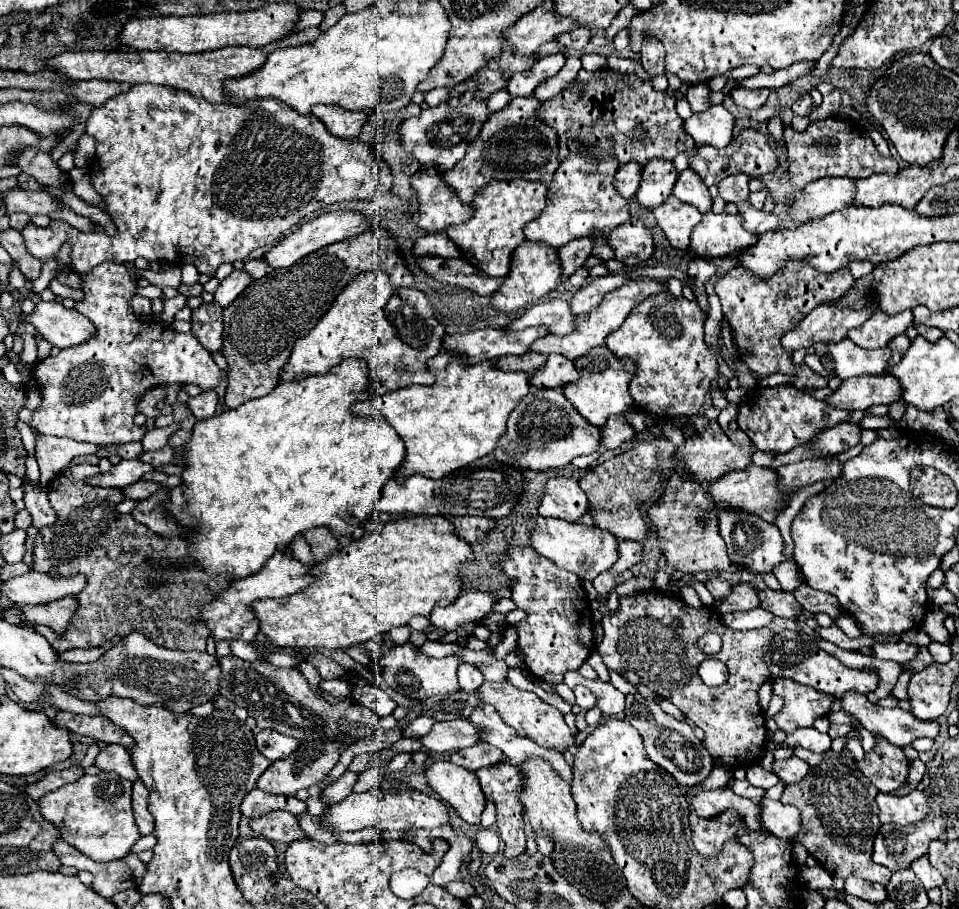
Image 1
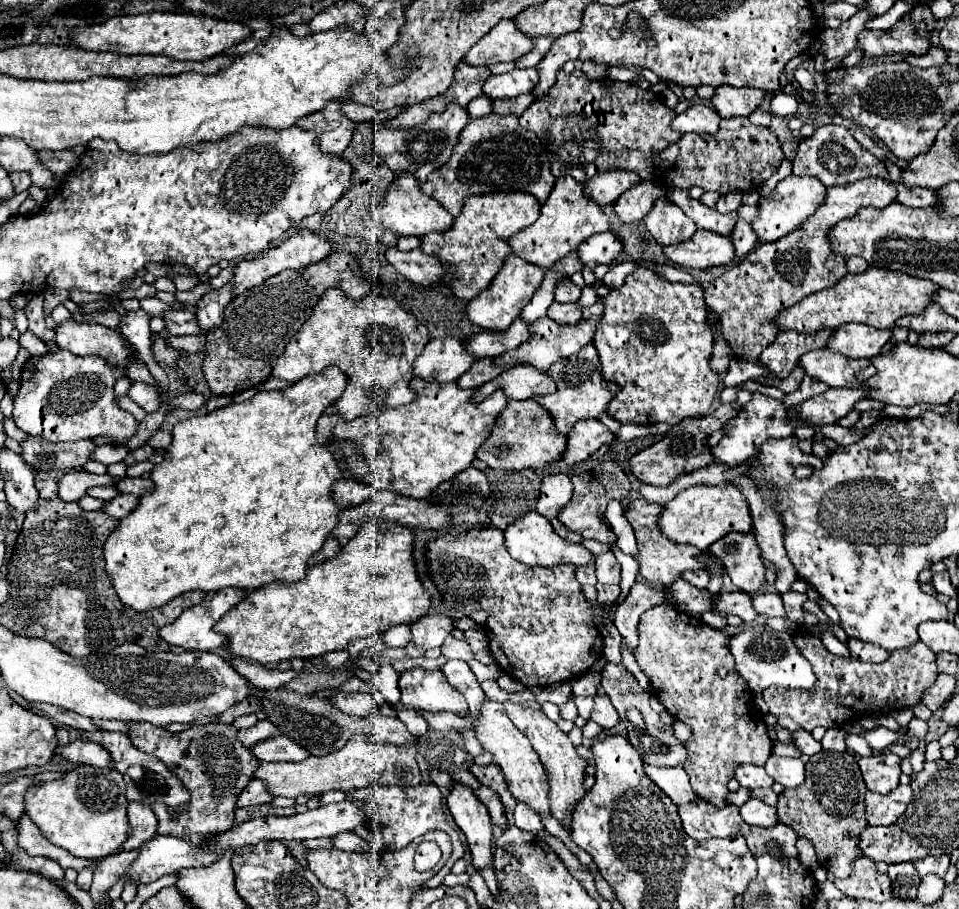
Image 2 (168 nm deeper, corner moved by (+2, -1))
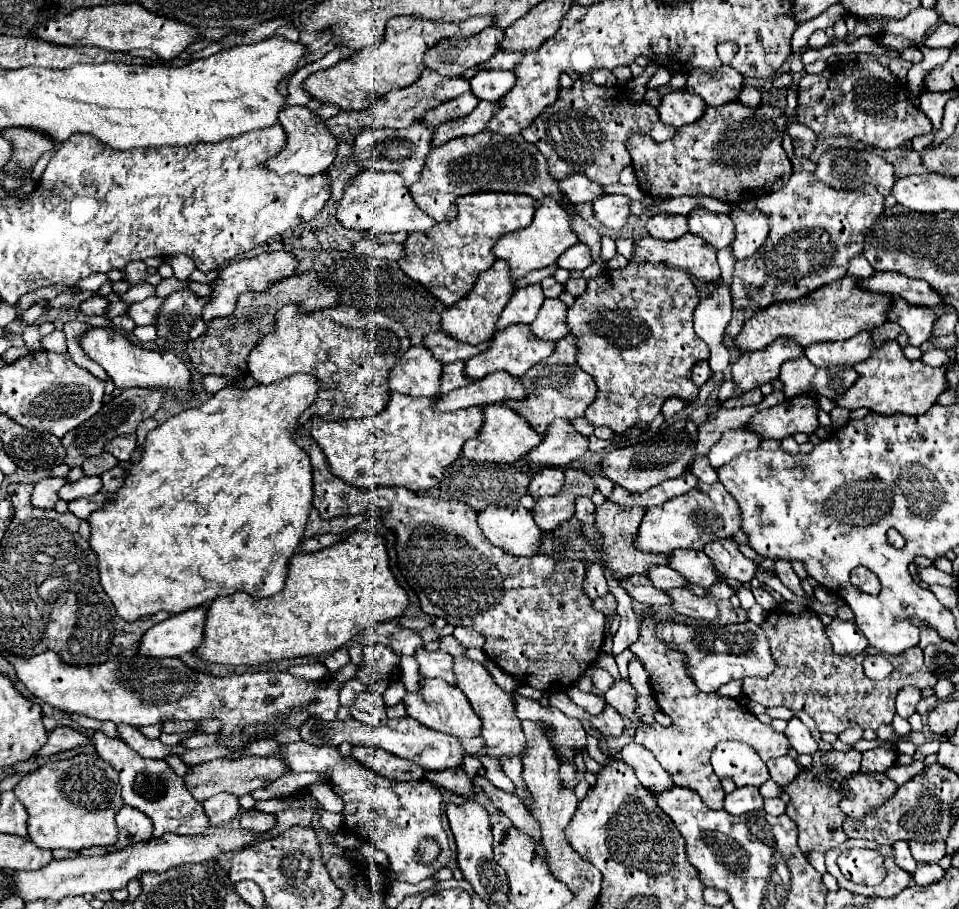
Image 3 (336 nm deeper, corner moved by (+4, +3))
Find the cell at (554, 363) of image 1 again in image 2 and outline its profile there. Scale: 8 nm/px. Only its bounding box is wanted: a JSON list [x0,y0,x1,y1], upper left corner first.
[472,364,556,402]

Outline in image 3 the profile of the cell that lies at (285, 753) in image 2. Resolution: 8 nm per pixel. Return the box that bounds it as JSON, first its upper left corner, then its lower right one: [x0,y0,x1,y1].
[282,742,450,882]

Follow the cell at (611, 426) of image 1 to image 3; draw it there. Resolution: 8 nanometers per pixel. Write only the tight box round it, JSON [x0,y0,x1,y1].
[524,420,588,466]

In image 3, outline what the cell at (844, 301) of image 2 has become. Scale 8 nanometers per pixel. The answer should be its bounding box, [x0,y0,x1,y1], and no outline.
[734,274,892,352]

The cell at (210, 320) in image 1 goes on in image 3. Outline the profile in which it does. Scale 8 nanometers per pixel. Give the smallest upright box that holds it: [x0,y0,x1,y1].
[124,296,162,326]

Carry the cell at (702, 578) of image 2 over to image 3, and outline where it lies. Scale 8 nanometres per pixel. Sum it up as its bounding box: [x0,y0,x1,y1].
[646,566,686,590]

